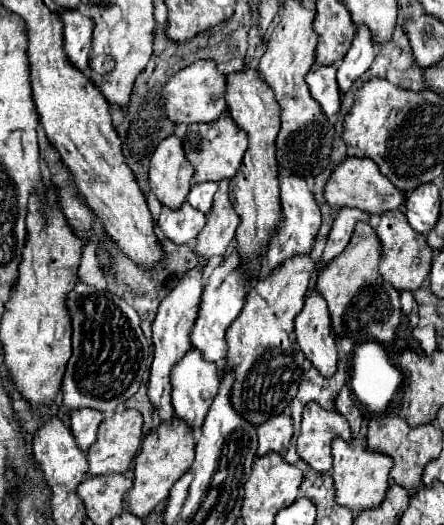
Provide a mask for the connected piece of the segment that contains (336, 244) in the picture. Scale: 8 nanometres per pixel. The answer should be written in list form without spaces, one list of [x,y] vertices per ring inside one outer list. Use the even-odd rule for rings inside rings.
[[[341,208],[335,222],[333,222],[333,228],[327,236],[327,244],[325,244],[325,250],[323,250],[323,258],[321,258],[321,264],[327,266],[331,260],[335,260],[343,250],[345,246],[349,244],[349,238],[353,234],[353,228],[359,220],[369,220],[369,214],[357,210],[357,208]]]

